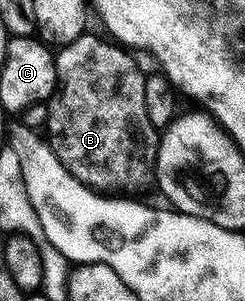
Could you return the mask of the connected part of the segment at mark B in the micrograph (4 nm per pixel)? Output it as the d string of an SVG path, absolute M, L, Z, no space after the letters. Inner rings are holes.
M102 34L90 35L78 35L73 42L64 43L58 48L59 51L55 55L55 92L45 107L48 131L46 134L57 157L81 182L99 189L121 187L125 183L139 183L146 175L148 178L152 174L159 152L160 132L152 121L149 121L145 93L141 93L147 75L128 48ZM103 51L119 58L110 68L109 75L137 75L137 79L109 79L123 81L109 83L109 98L119 99L117 103L129 99L129 111L105 111L105 107L101 107L100 111L93 111L93 99L105 97L105 87L102 83L93 82L93 89L89 89L89 81L71 83L71 75L67 71L75 71L78 67L83 71L89 70L102 57Z

